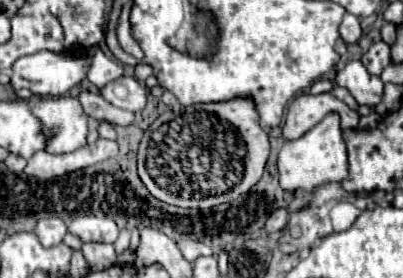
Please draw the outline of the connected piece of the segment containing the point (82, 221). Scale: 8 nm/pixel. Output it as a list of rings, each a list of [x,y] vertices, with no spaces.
[[[79,216],[79,218],[71,220],[69,232],[75,234],[81,242],[109,242],[109,244],[113,244],[117,240],[119,228],[109,218]]]

